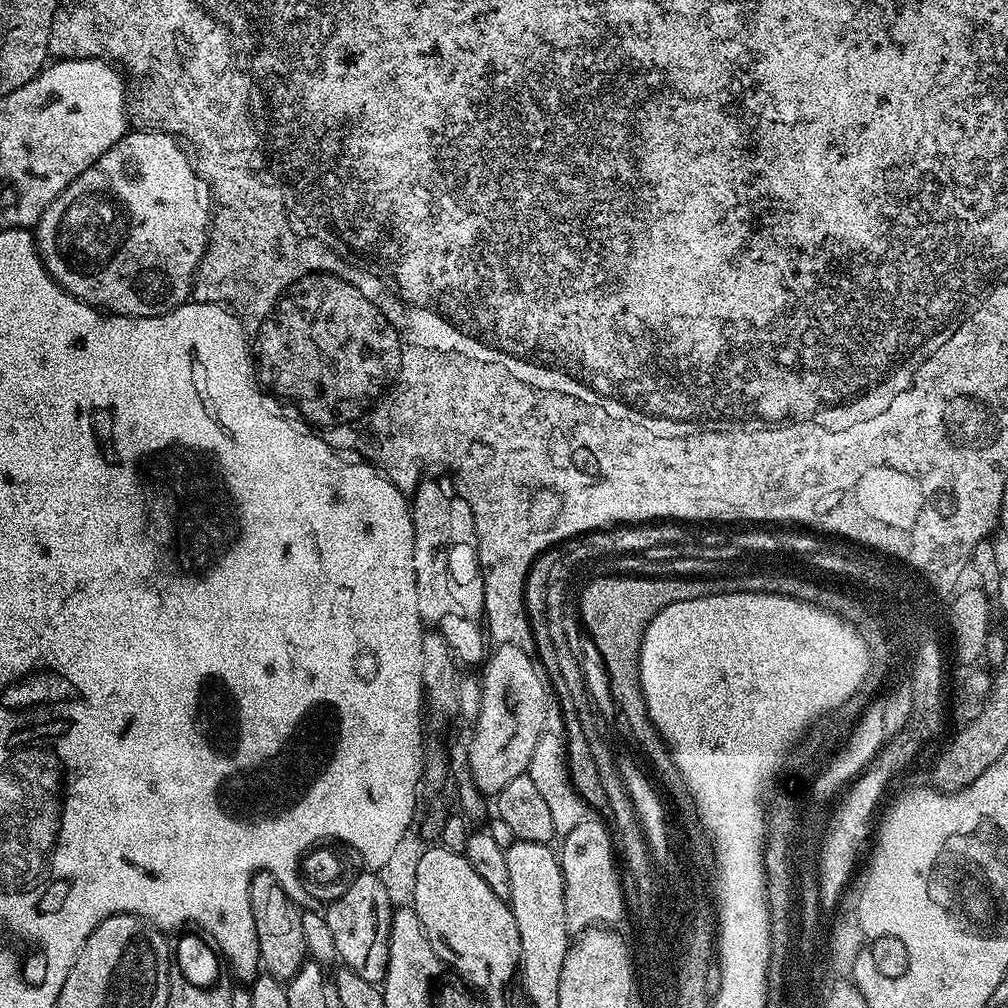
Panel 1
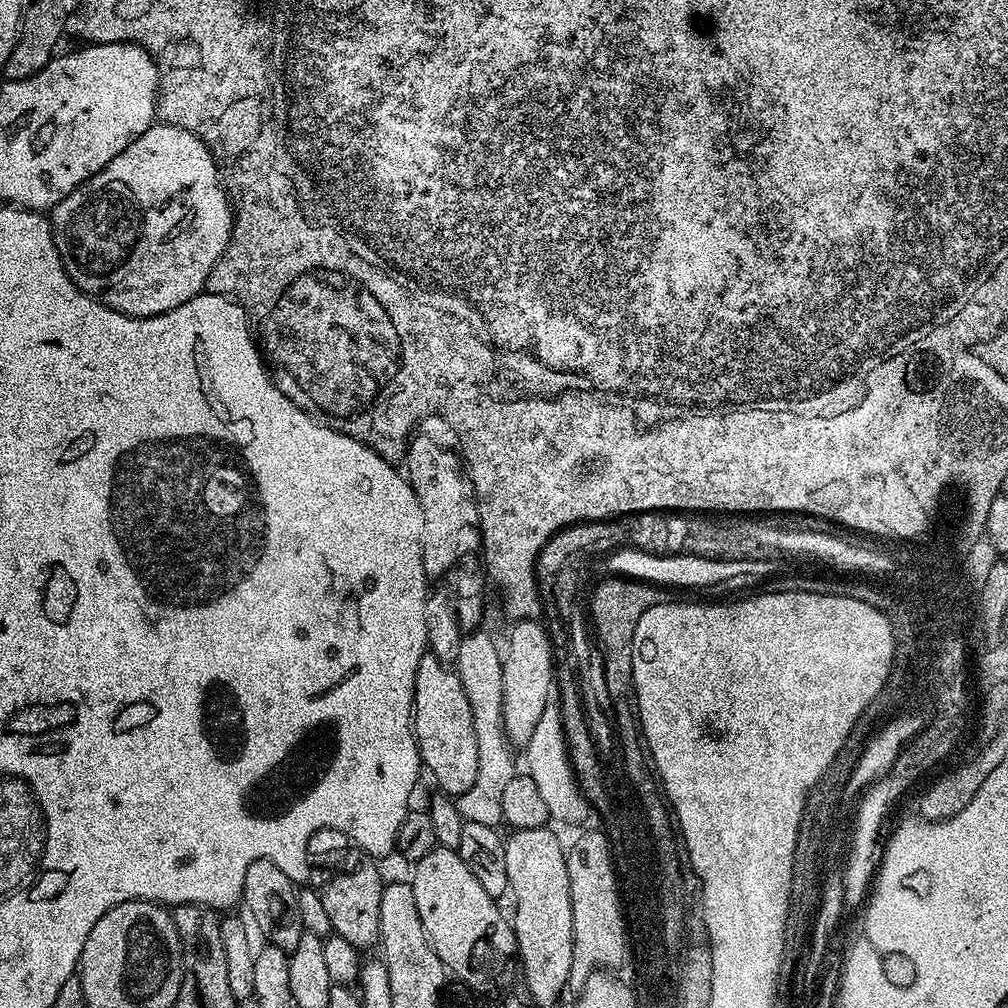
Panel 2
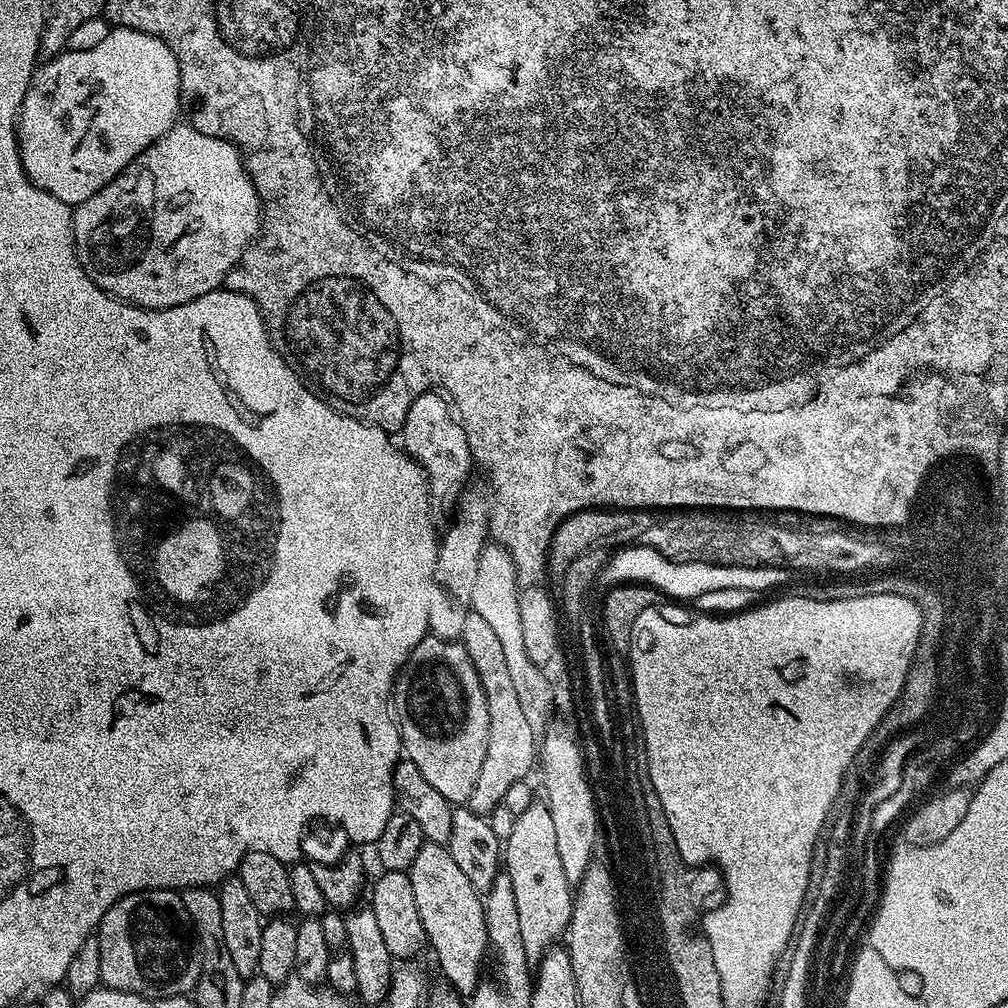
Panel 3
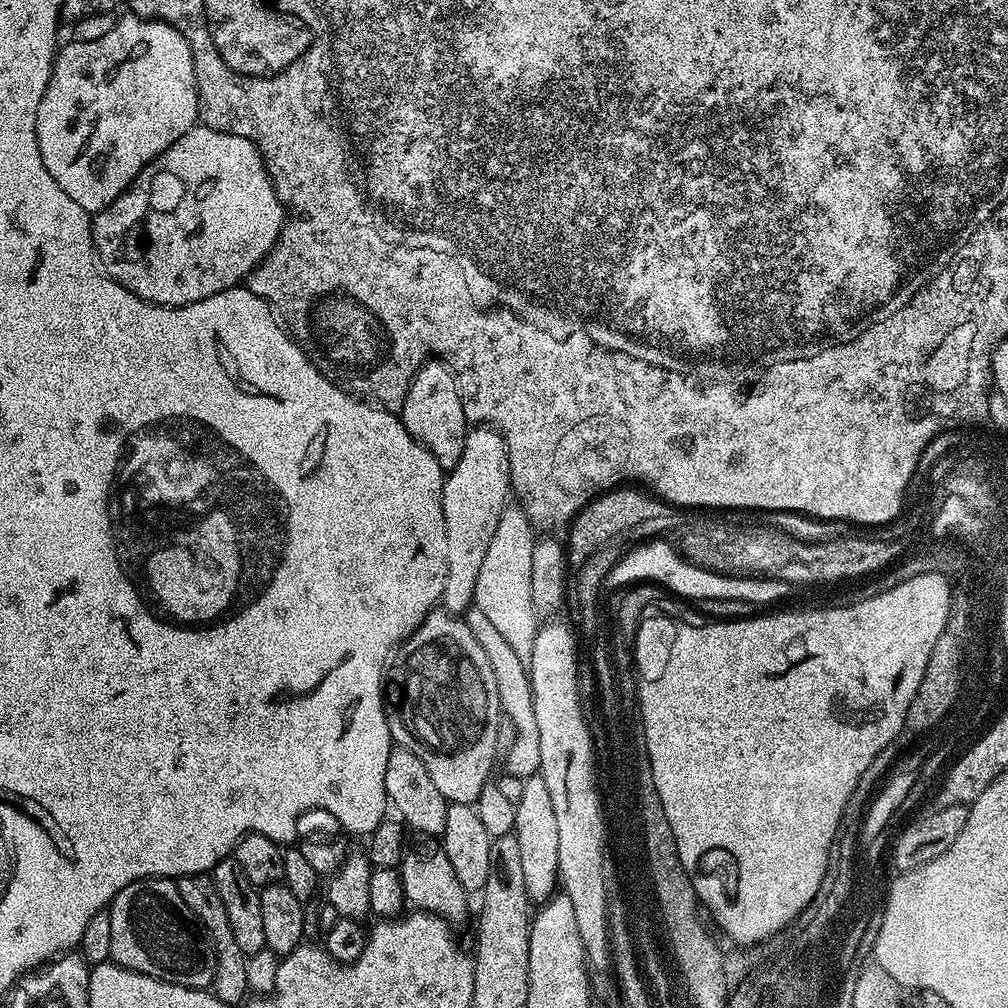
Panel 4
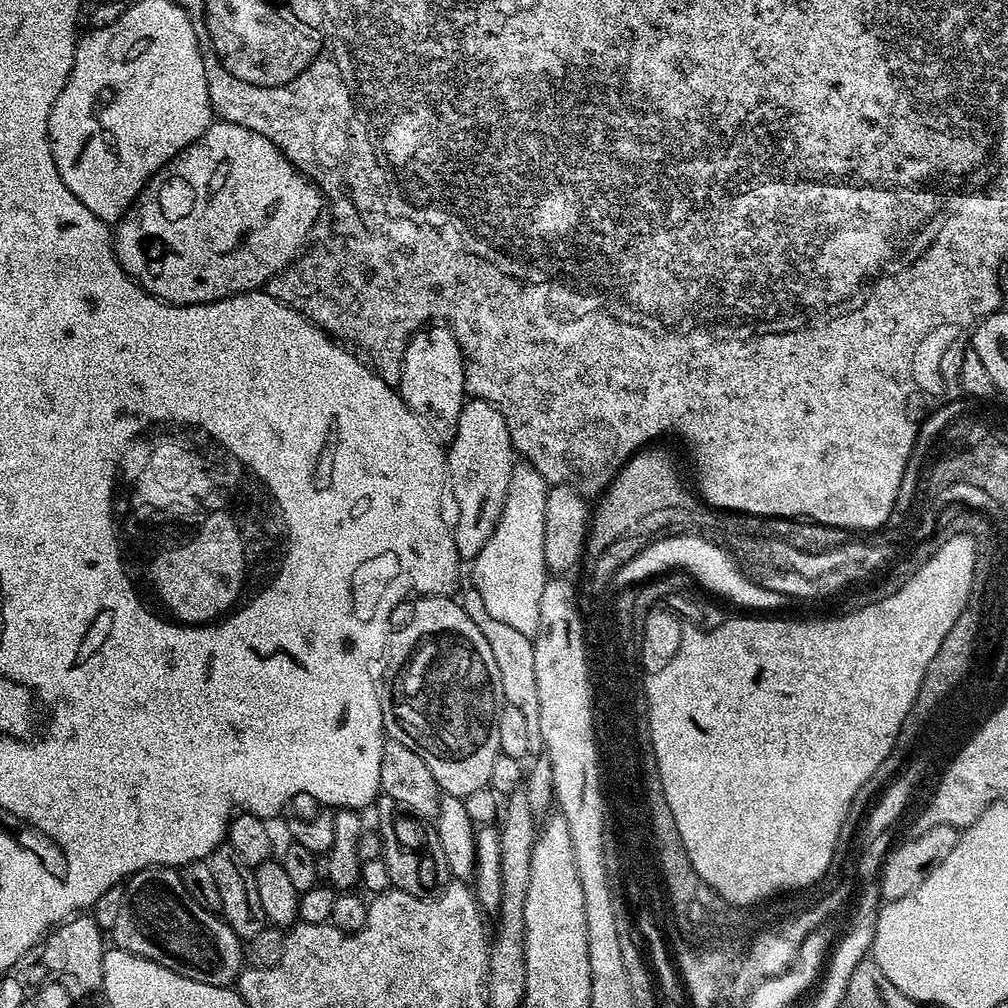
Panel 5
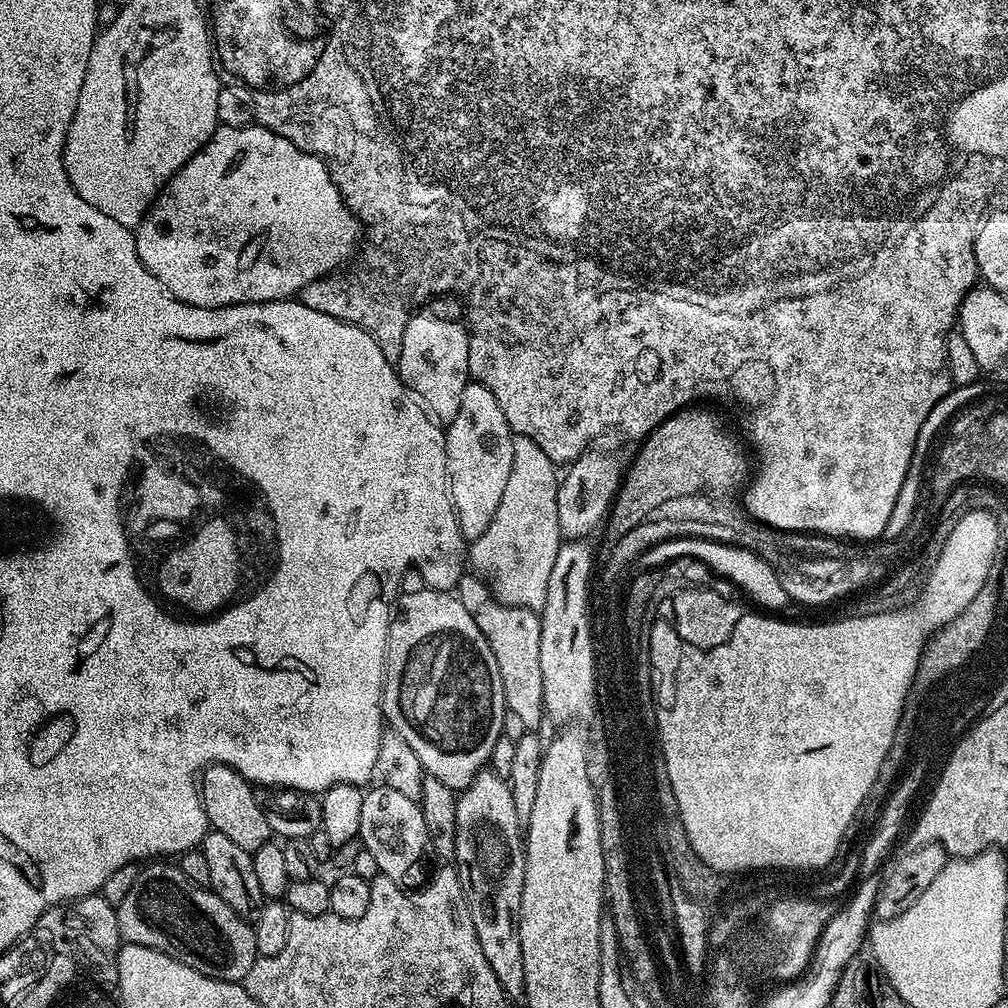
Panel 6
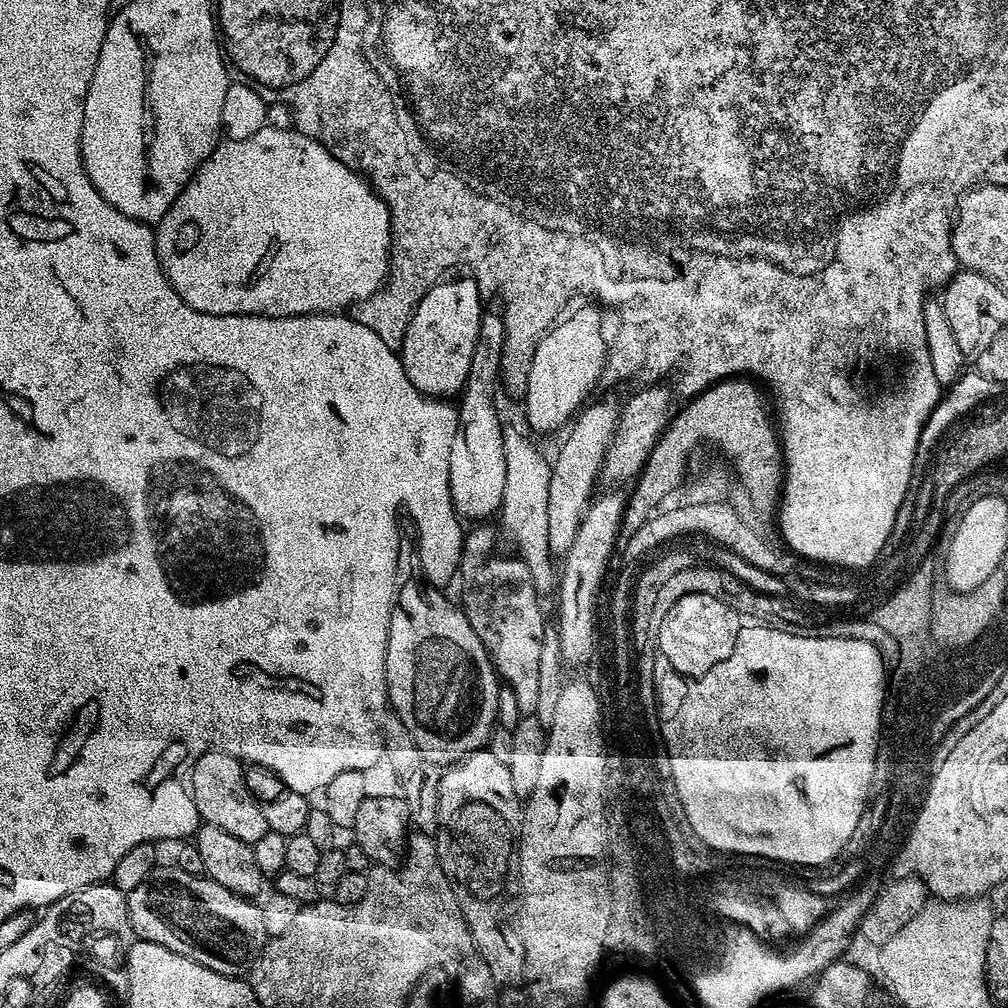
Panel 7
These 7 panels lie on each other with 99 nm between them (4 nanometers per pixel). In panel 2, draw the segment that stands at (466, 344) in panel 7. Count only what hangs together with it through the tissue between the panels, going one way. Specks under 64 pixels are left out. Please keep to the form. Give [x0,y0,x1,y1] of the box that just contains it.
[406,436,480,578]

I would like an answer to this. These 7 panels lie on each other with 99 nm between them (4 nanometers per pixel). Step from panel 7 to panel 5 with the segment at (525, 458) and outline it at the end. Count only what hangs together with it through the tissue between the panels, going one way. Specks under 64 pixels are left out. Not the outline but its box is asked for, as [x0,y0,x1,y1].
[471,462,550,637]

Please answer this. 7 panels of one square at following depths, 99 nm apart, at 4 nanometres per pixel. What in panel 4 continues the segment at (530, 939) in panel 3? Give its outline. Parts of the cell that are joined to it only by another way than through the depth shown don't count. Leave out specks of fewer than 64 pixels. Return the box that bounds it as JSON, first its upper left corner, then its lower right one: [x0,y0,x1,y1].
[513,774,558,902]

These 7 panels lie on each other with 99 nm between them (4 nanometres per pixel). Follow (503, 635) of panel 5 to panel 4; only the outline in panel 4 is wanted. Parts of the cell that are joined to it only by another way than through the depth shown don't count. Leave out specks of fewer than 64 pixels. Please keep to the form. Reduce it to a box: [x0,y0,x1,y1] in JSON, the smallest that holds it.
[466,606,542,776]

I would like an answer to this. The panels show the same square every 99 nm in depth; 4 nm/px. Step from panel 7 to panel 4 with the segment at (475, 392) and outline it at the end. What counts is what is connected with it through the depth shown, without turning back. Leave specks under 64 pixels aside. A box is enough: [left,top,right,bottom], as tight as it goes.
[440,426,512,614]

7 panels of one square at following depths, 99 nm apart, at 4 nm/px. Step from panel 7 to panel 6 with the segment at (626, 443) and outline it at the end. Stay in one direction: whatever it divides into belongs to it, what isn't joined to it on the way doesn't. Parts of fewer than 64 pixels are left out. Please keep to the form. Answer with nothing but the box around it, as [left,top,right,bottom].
[558,444,624,539]

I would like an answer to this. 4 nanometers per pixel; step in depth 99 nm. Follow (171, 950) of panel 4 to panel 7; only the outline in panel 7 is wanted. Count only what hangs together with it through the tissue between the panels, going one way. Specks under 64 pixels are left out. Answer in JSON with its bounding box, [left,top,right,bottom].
[126,866,270,977]

